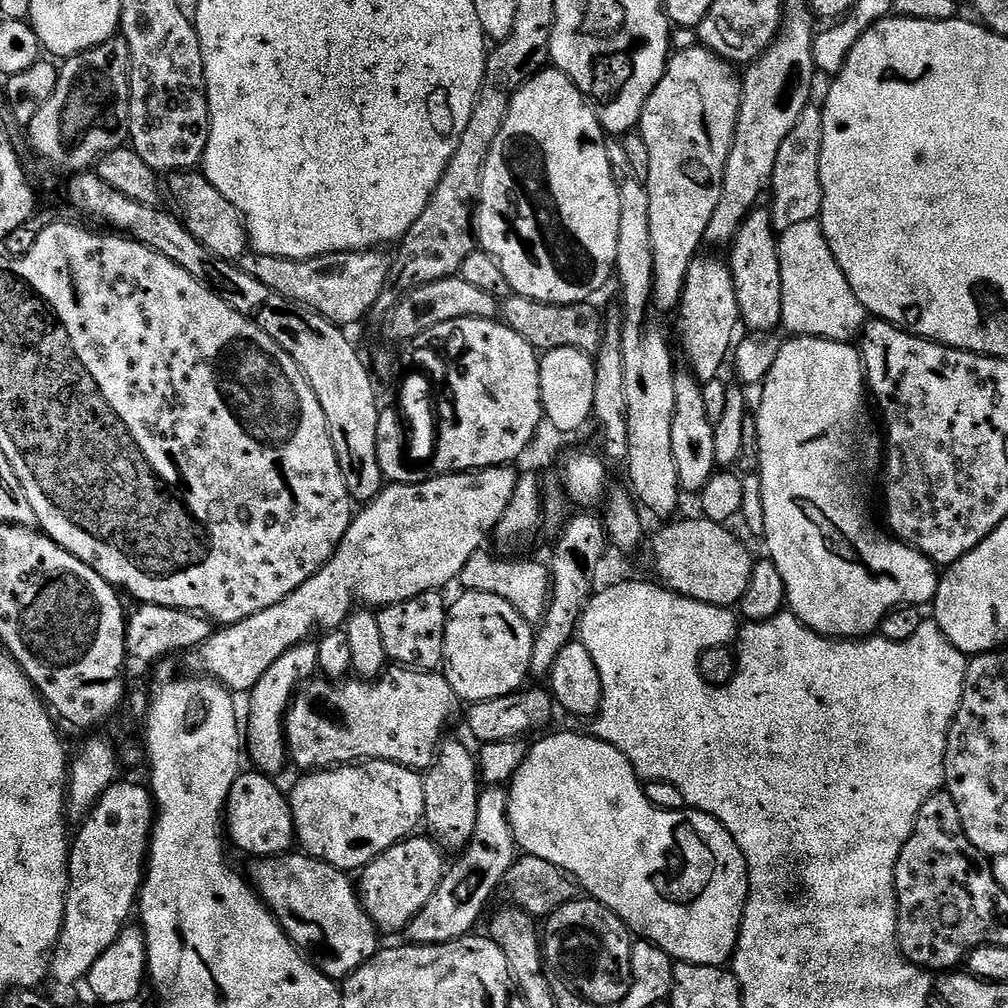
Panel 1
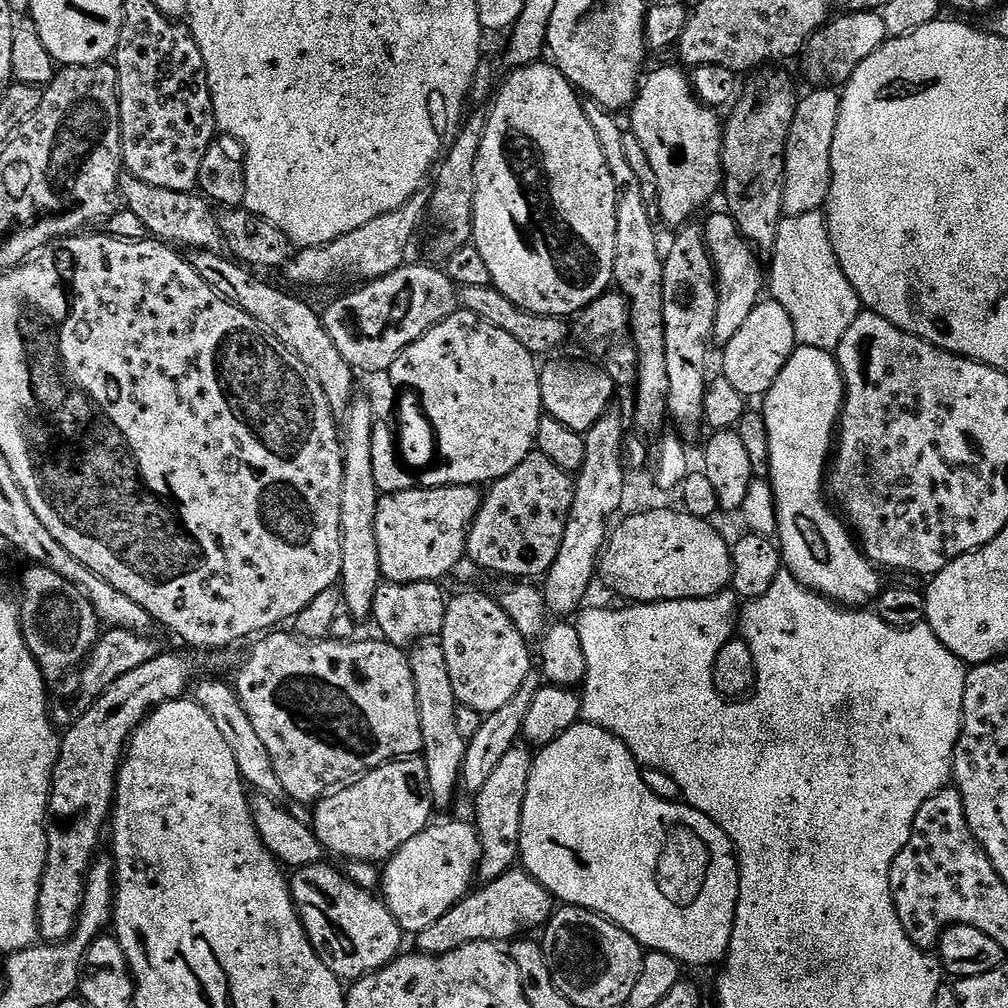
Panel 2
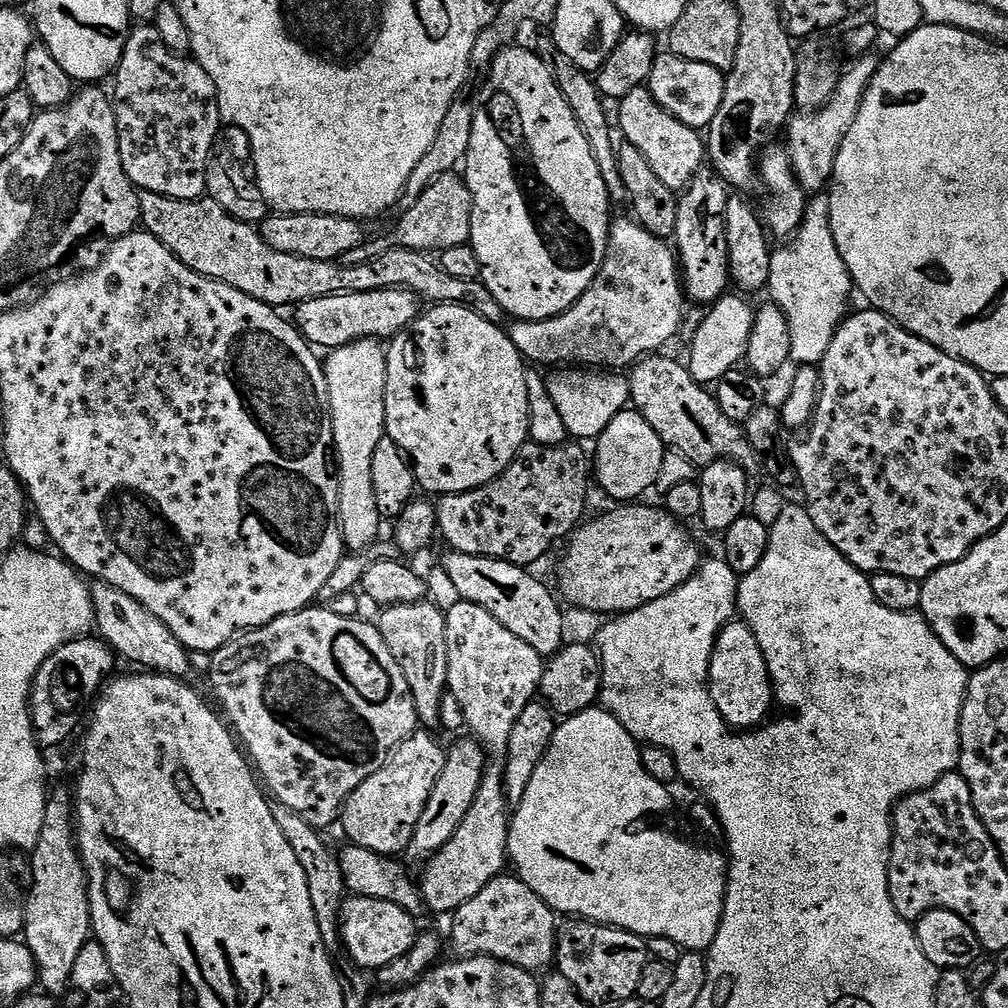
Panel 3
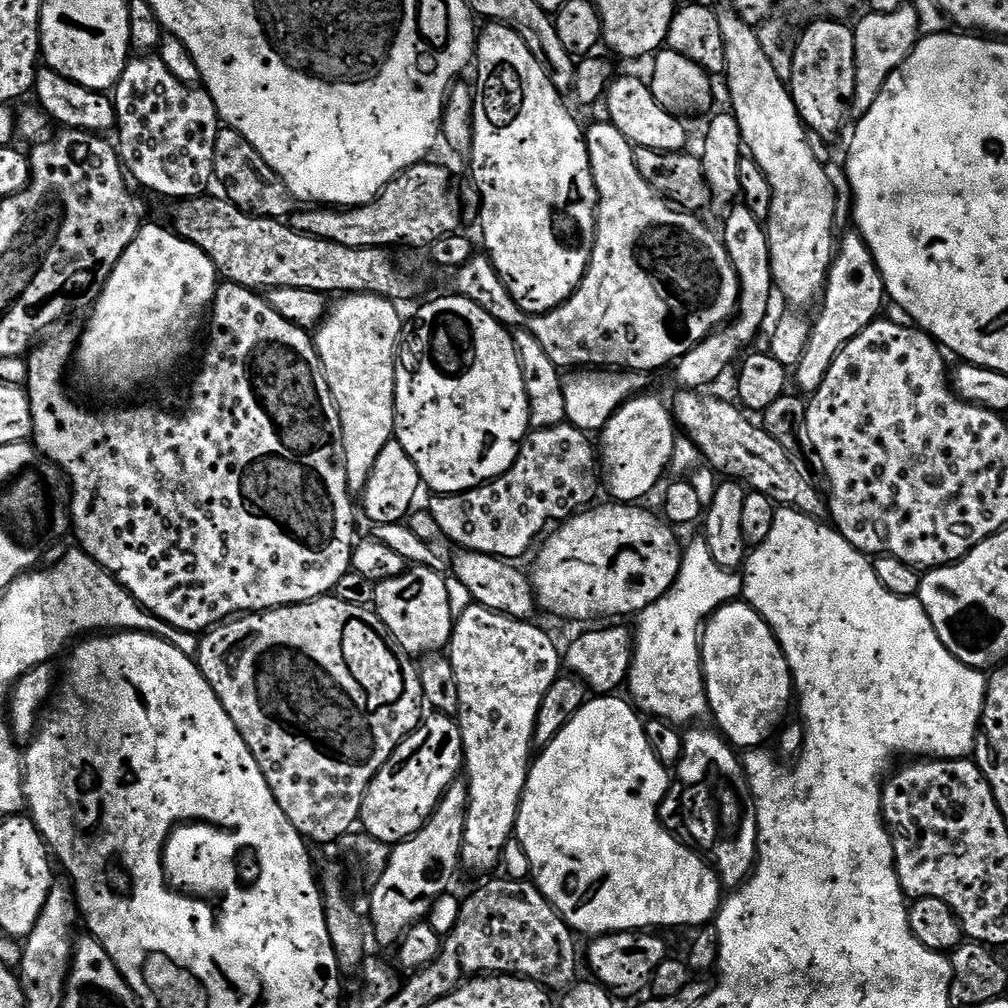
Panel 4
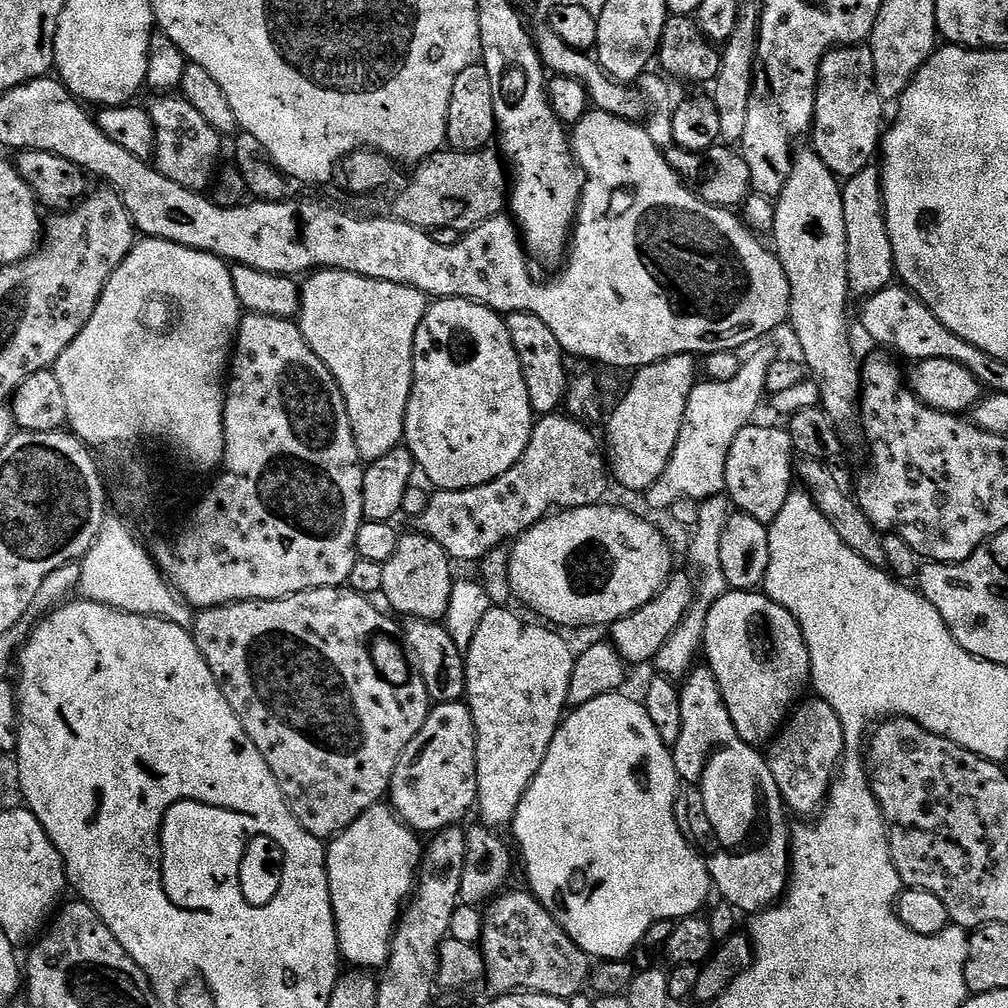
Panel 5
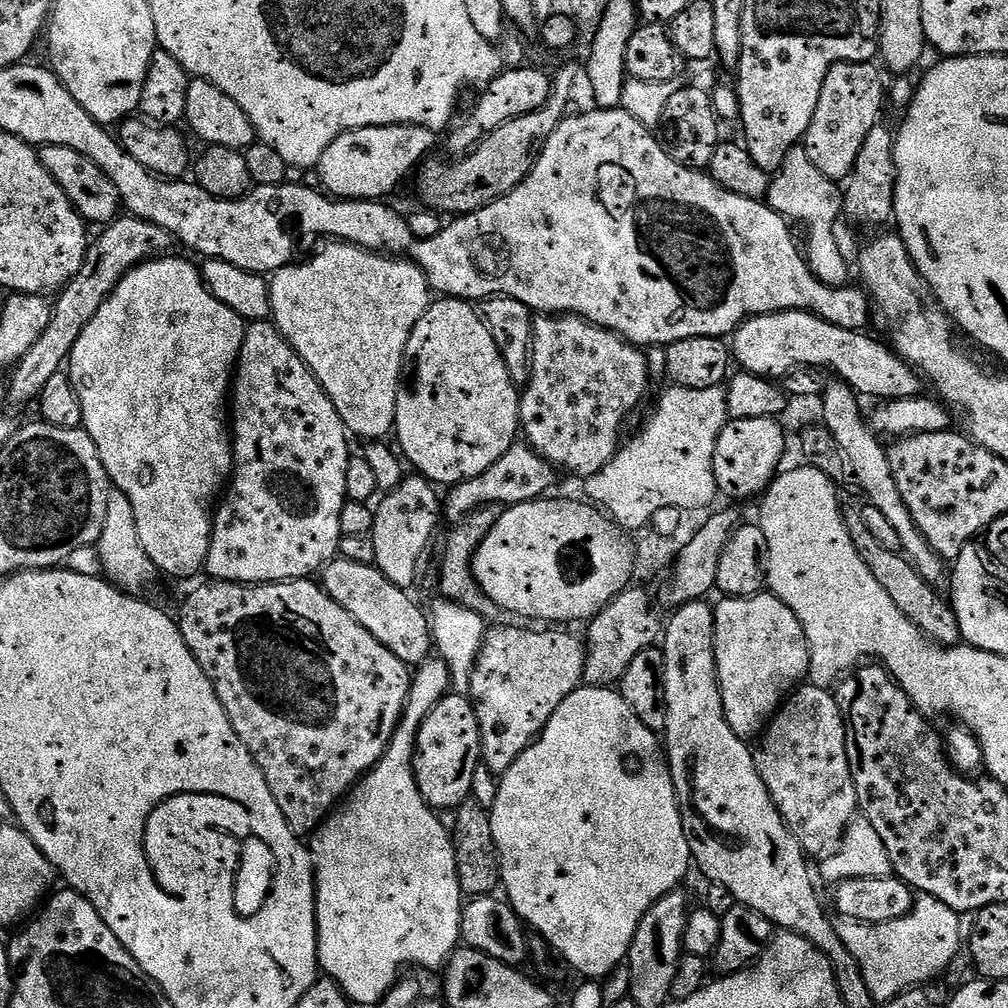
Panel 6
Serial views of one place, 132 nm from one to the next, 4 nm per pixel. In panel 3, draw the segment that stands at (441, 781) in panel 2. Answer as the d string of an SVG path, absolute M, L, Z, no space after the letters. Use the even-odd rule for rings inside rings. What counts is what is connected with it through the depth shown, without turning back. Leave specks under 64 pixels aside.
M421 602L419 604L394 604L383 609L378 619L378 627L386 646L394 654L398 666L402 666L402 674L406 674L406 682L410 682L410 694L414 698L417 721L425 729L436 730L441 727L440 711L443 698L448 692L448 647L446 646L446 612L436 604Z

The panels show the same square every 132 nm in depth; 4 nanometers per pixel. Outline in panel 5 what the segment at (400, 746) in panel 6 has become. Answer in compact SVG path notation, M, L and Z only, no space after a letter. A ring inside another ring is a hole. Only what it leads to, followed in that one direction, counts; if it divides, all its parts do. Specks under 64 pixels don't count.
M380 807L369 808L344 831L337 832L331 837L327 841L326 851L322 856L328 901L332 910L332 923L336 928L336 947L339 955L343 959L345 956L352 963L349 965L359 966L364 970L368 970L371 964L385 963L390 946L390 935L406 897L413 891L414 869L422 852L422 844L416 841L419 840L417 833L413 832L407 824L400 823L387 807L384 807L385 809Z

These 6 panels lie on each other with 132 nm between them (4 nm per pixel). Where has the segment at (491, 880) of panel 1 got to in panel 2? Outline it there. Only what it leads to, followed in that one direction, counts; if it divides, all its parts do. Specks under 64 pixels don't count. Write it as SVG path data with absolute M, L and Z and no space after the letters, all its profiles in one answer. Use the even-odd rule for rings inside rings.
M517 742L498 761L498 766L490 773L490 779L482 790L475 793L476 833L480 835L482 854L479 875L495 878L514 868L520 855L520 835L522 834L522 806L526 802L526 786L530 782L530 770L534 752L527 743Z

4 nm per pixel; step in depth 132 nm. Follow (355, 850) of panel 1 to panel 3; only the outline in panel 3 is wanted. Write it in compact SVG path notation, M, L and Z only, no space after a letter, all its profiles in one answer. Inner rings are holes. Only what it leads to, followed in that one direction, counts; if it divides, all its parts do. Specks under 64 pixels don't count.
M417 730L407 736L392 751L388 763L349 794L344 804L342 825L353 845L391 857L407 849L444 765L445 745L440 745L432 736L435 735L428 730Z

